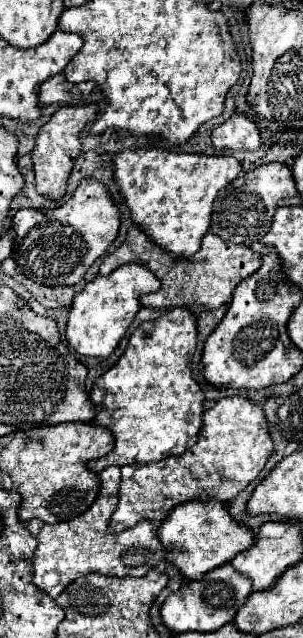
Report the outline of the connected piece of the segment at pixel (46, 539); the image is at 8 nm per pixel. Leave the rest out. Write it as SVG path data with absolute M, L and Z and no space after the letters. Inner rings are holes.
M117 466L107 468L107 488L105 488L105 474L99 474L101 478L101 490L95 502L87 512L81 516L59 522L59 524L47 524L39 520L25 522L25 528L35 536L37 548L31 558L33 566L33 584L47 592L51 598L57 598L61 590L77 580L79 576L89 576L93 572L97 574L113 574L119 578L125 576L145 576L147 570L161 564L165 560L165 550L157 538L157 526L159 522L141 520L135 524L135 528L129 528L121 534L111 536L107 532L107 524L111 514L117 506L117 492L121 482L121 470Z

